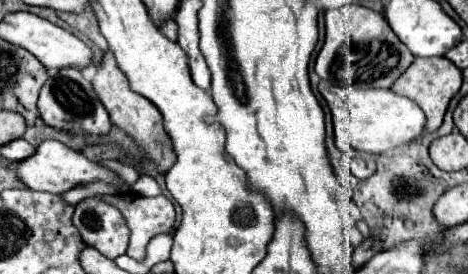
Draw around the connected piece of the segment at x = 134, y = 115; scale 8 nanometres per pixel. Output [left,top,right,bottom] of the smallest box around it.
[93,49,177,173]

